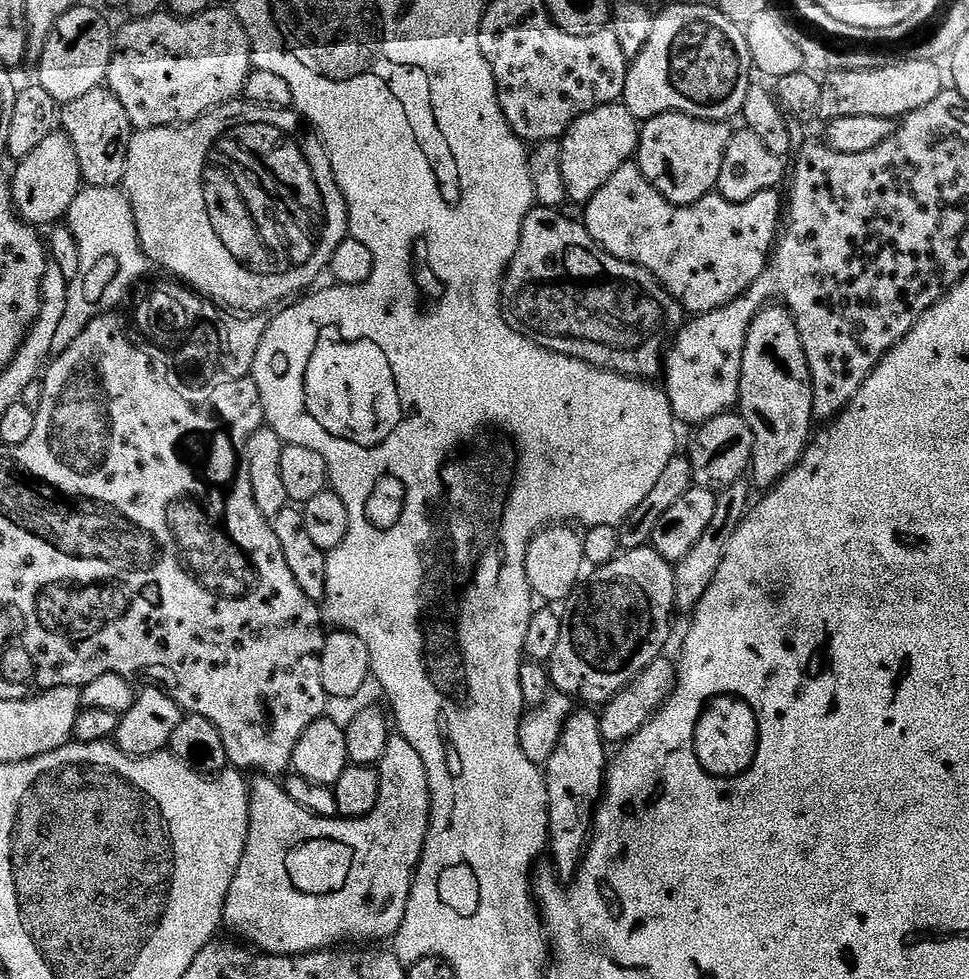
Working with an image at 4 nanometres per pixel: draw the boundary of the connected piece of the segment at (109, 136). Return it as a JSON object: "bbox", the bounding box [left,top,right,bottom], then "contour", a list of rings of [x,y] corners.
{"bbox":[59,86,134,188],"contour":[[[101,86],[82,94],[82,98],[74,98],[74,102],[66,102],[60,109],[59,127],[74,142],[74,150],[78,154],[81,181],[89,188],[120,188],[126,174],[126,158],[130,150],[130,142],[134,129],[130,117],[126,114],[122,102],[107,86]]]}

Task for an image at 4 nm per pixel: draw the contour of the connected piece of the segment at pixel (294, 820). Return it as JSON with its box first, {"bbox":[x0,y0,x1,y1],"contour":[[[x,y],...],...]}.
{"bbox":[224,734,432,956],"contour":[[[399,734],[389,735],[386,742],[386,754],[378,765],[380,773],[380,789],[378,790],[378,806],[370,810],[370,814],[355,818],[337,818],[336,816],[316,816],[310,810],[298,806],[290,794],[286,794],[283,783],[277,782],[273,777],[263,774],[257,775],[251,781],[248,790],[248,837],[246,850],[242,854],[242,862],[238,862],[238,870],[234,874],[234,882],[230,882],[230,890],[226,894],[224,903],[225,929],[245,936],[249,945],[255,946],[261,953],[270,956],[302,956],[305,952],[318,952],[331,949],[339,940],[384,940],[395,937],[402,926],[402,918],[406,918],[408,899],[412,889],[412,879],[416,876],[416,867],[420,865],[422,850],[428,833],[428,815],[432,812],[432,799],[428,789],[428,775],[422,757],[406,738]]]}

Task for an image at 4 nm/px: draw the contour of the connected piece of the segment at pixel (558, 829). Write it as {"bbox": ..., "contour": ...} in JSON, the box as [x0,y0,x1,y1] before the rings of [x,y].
{"bbox":[546,707,610,881],"contour":[[[577,707],[566,722],[562,738],[558,746],[554,746],[554,754],[550,754],[546,765],[548,842],[552,864],[560,871],[561,881],[571,881],[580,871],[584,853],[590,843],[594,809],[604,791],[609,763],[610,752],[602,738],[599,715],[591,707]]]}

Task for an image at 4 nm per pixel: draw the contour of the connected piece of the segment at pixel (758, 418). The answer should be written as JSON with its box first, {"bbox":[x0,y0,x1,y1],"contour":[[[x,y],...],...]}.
{"bbox":[739,304,814,490],"contour":[[[782,304],[767,305],[752,318],[744,339],[739,376],[739,415],[754,434],[750,476],[760,490],[777,483],[800,460],[814,425],[812,375],[792,313]]]}

